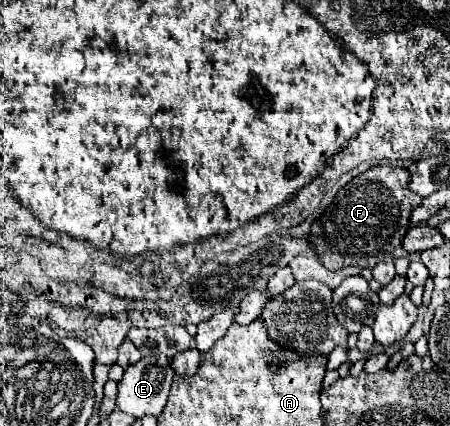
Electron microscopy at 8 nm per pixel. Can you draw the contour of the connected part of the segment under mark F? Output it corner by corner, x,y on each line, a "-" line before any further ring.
376,165
348,181
310,227
308,243
318,259
330,271
348,265
372,269
376,263
392,259
392,251
402,245
410,229
410,211
422,203
422,197
408,189
408,181
410,173
406,169
390,165

